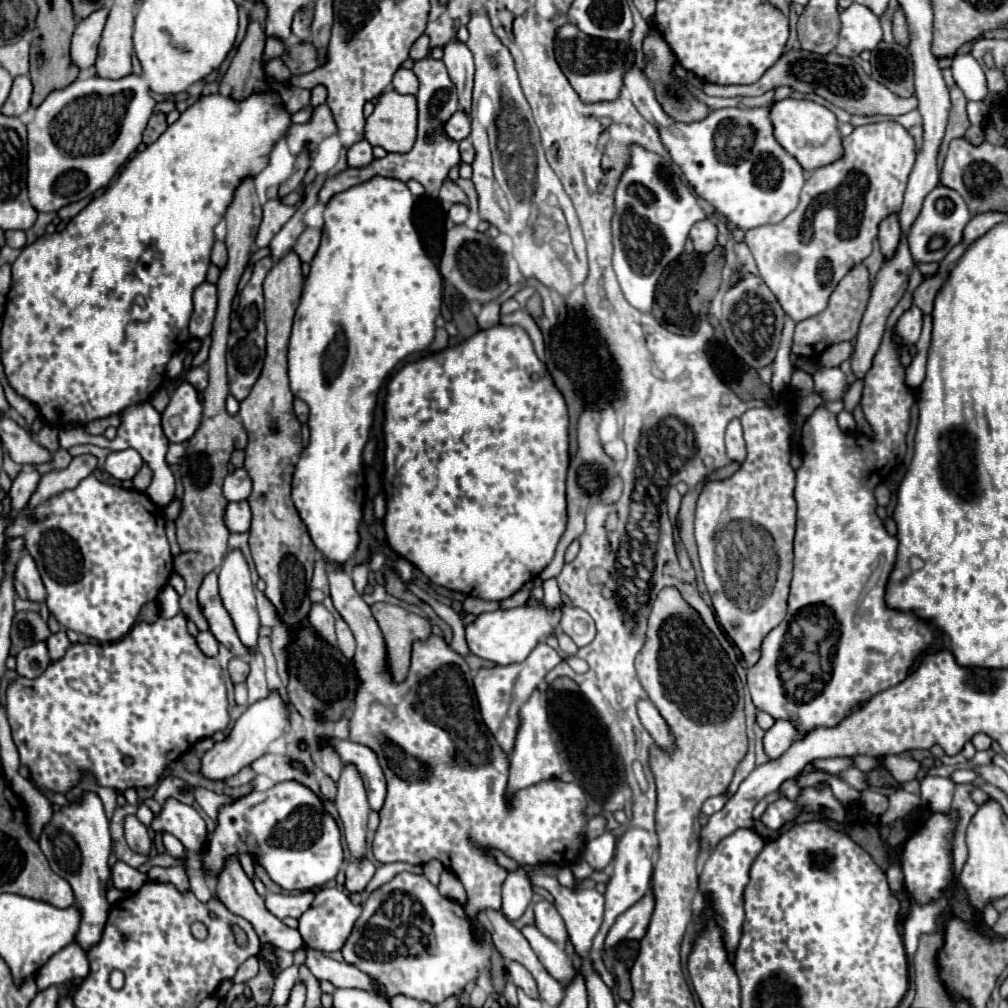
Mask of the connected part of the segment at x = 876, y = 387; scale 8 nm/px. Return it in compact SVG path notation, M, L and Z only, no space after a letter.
M905 293L901 297L901 301L897 303L897 307L891 311L889 315L889 321L887 321L887 331L885 331L885 337L883 337L883 343L873 359L873 367L869 369L869 373L865 375L865 385L863 385L863 399L861 399L861 407L865 409L865 417L867 421L871 423L873 431L875 431L875 441L865 437L863 433L845 433L841 431L839 423L837 423L837 417L835 413L831 413L827 407L817 407L813 411L813 415L805 421L803 425L803 465L797 469L797 487L795 487L795 501L797 501L797 533L795 533L795 567L793 567L793 579L791 579L791 593L789 593L789 607L787 607L787 615L785 619L763 639L763 645L761 645L761 659L755 667L749 669L747 673L747 687L751 691L751 697L753 697L753 703L759 711L767 711L771 717L775 719L789 719L799 731L811 731L815 727L829 727L829 725L837 725L839 721L843 721L857 703L865 701L865 699L871 699L873 695L889 689L889 687L895 687L897 683L901 683L907 675L909 675L909 669L913 667L915 659L919 655L923 655L927 651L927 647L931 645L933 641L933 627L921 619L917 619L915 615L911 613L899 613L899 611L893 611L889 613L885 601L883 601L883 595L885 595L885 583L887 583L887 577L893 569L893 561L895 561L895 551L897 551L897 539L887 535L881 519L877 517L875 509L877 509L877 501L873 497L873 489L875 485L883 479L883 475L887 475L887 471L891 467L895 467L897 463L901 463L901 459L905 457L905 435L907 435L907 429L909 429L909 411L911 411L911 405L915 401L915 393L913 389L905 383L905 369L899 365L899 359L897 359L897 349L895 345L891 343L889 335L891 335L891 329L893 325L897 323L897 319L913 305L913 295L911 293Z

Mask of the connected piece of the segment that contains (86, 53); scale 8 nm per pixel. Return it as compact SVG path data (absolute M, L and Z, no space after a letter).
M101 7L97 9L97 13L91 13L89 17L79 21L73 33L73 41L71 41L71 57L79 69L87 69L95 63L97 45L101 41L107 15L109 15L109 9Z

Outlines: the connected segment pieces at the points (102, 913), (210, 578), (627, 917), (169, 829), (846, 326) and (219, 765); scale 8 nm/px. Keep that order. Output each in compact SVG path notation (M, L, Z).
M87 793L81 805L63 807L59 813L53 815L51 823L45 825L39 847L45 853L51 869L69 881L75 893L75 907L81 913L79 931L75 935L75 943L89 953L89 949L101 941L101 933L109 915L109 901L107 901L107 883L111 877L109 869L109 855L111 855L111 835L109 835L109 821L105 817L101 799L95 793Z
M209 573L197 593L201 613L205 615L209 623L209 631L215 635L215 639L225 645L233 655L245 655L247 649L241 645L237 631L233 627L233 621L229 619L229 613L225 611L219 591L217 591L217 573Z
M647 893L637 905L633 905L633 909L627 909L621 917L617 917L615 925L609 929L605 937L603 949L609 951L623 939L641 939L647 931L651 911L653 911L653 895Z
M169 797L165 801L161 813L155 817L151 827L157 833L175 835L191 853L201 853L207 841L207 827L197 809L181 803L175 797Z
M863 263L855 265L839 283L839 287L831 293L829 297L829 305L825 311L821 311L819 315L813 315L805 321L799 321L795 327L795 337L793 337L793 345L791 345L791 353L795 357L809 357L809 359L819 359L821 353L835 343L853 339L859 331L859 323L861 323L861 315L865 313L867 301L869 301L869 271Z
M271 693L267 699L251 705L235 723L233 731L225 737L225 741L221 743L215 743L215 747L211 751L207 751L203 757L201 757L201 773L209 779L227 779L235 773L239 773L243 767L251 765L257 757L261 757L267 749L267 745L281 737L283 731L287 727L287 713L285 713L285 707L279 699L277 693Z

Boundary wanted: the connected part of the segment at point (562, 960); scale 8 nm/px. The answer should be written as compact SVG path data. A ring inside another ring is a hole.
M525 925L521 927L523 937L529 941L531 949L535 951L535 955L539 957L539 961L545 965L545 969L561 983L569 983L573 979L573 975L577 973L571 965L571 959L565 955L563 949L559 949L551 939L547 939L545 935L539 933L539 929L535 925Z

